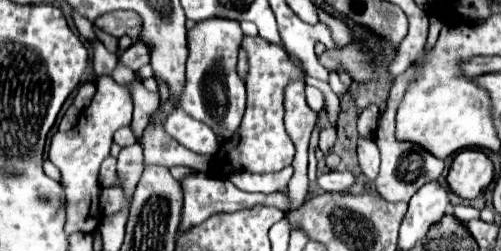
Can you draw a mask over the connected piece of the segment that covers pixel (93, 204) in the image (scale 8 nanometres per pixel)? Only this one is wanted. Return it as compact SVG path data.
M104 75L96 81L96 95L86 107L75 125L68 132L58 131L52 137L48 159L60 169L62 185L66 193L66 233L92 233L102 219L100 213L100 193L102 187L98 183L98 171L102 161L110 155L112 135L132 121L132 93L128 85L116 83L112 77Z

